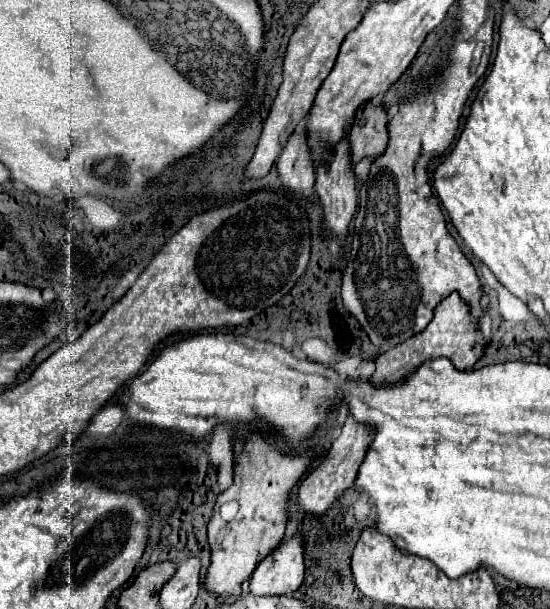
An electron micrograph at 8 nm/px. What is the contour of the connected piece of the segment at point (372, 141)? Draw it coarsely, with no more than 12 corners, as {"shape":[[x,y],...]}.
{"shape":[[358,108],[350,134],[354,162],[388,144],[386,108]]}

